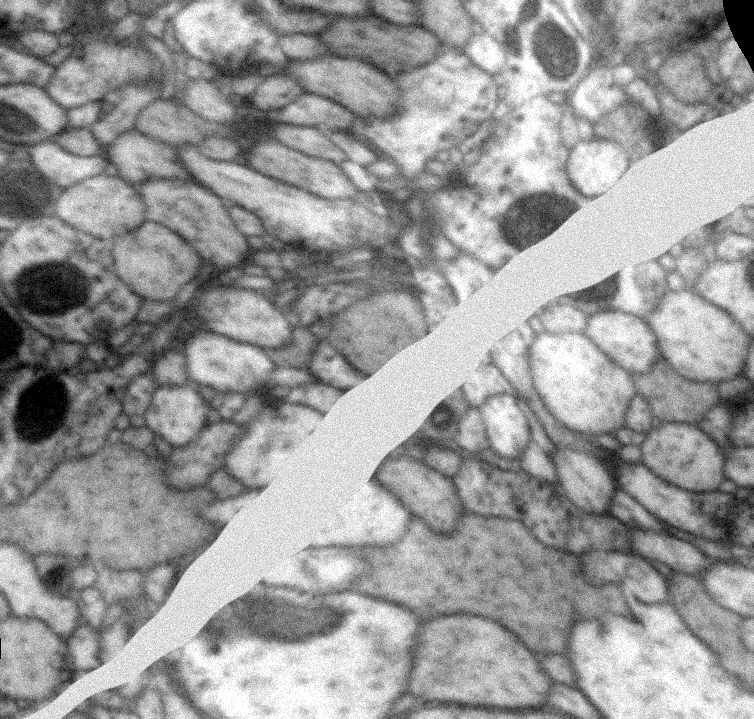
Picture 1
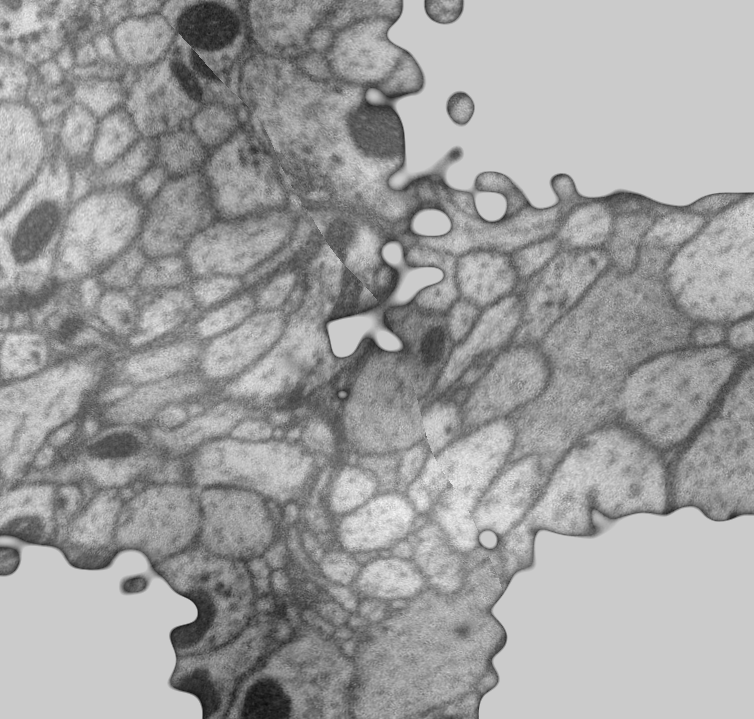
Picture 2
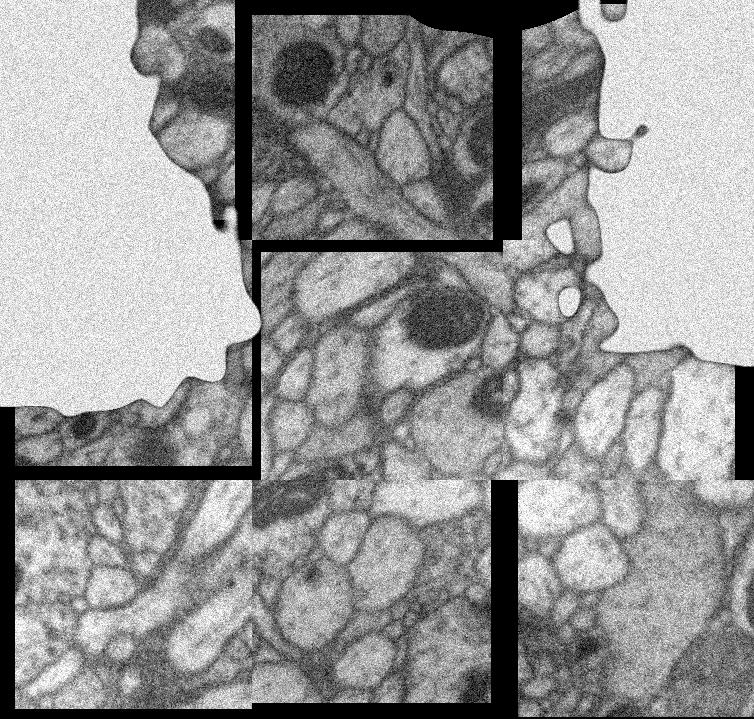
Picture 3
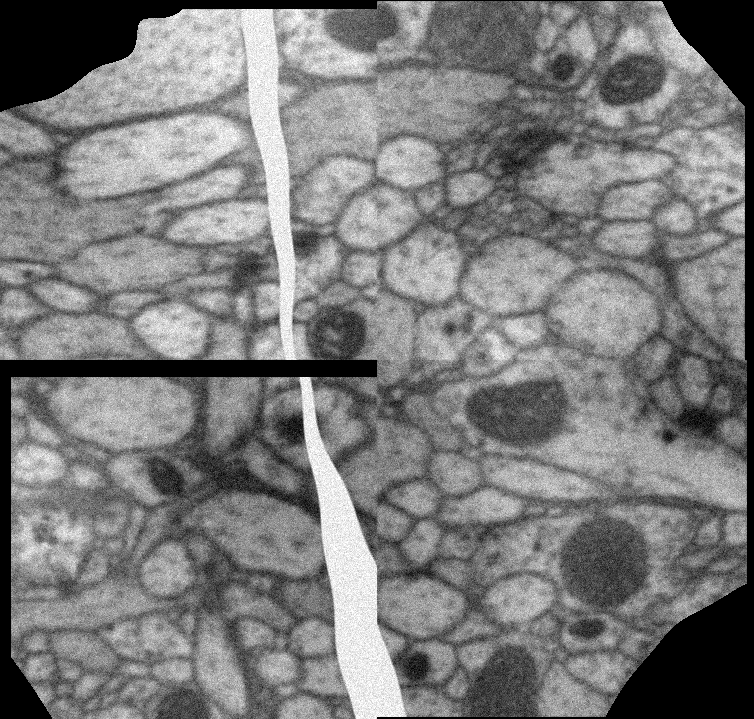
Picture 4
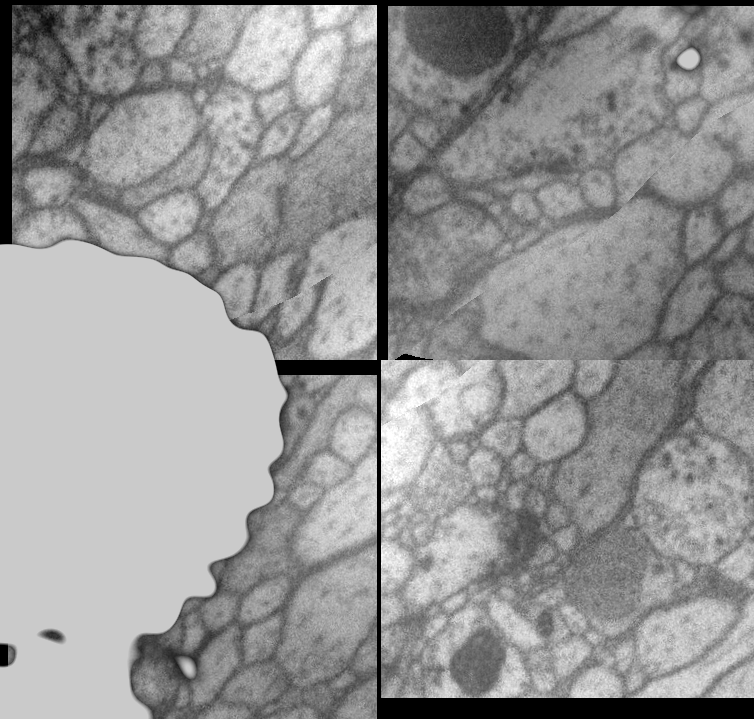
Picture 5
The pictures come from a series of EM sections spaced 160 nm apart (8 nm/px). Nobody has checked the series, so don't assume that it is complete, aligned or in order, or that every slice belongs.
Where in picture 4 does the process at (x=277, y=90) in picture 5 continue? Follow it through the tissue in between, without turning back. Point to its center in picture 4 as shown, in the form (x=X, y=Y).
(x=16, y=307)

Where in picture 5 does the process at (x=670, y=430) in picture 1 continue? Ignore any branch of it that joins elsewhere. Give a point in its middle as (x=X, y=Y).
(x=271, y=39)

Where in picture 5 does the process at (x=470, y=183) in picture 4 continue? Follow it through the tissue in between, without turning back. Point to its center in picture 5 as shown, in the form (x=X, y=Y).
(x=484, y=467)

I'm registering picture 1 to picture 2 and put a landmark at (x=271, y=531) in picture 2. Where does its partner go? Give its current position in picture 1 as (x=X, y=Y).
(x=179, y=303)

